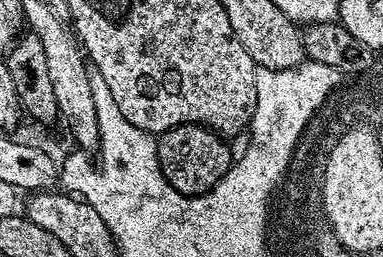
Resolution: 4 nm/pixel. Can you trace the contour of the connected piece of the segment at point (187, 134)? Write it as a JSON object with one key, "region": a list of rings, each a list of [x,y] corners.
{"region":[[[178,125],[158,134],[155,150],[159,166],[168,183],[181,195],[199,197],[202,193],[208,193],[231,169],[233,156],[231,157],[231,149],[226,144],[230,145],[220,134],[212,133],[206,125]]]}

